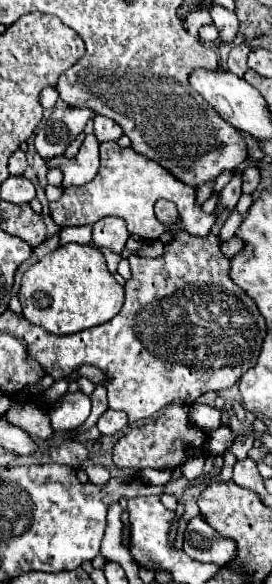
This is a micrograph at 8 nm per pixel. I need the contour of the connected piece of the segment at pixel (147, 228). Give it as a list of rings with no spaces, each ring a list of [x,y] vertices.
[[[116,142],[100,144],[100,170],[84,186],[68,186],[60,200],[50,202],[50,216],[58,226],[86,226],[104,216],[118,216],[126,222],[128,232],[142,240],[158,240],[168,226],[154,216],[154,202],[158,198],[172,200],[180,212],[180,228],[190,236],[208,236],[214,224],[214,216],[204,214],[194,202],[196,190],[174,180],[160,164],[134,152],[132,148],[120,148]]]

